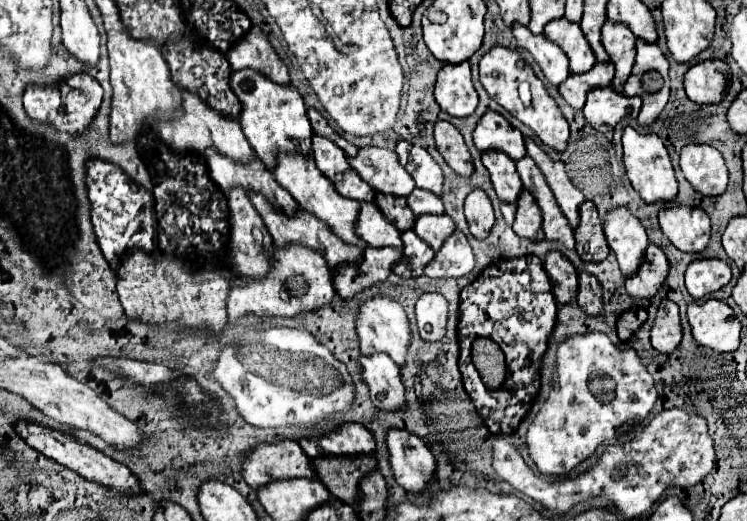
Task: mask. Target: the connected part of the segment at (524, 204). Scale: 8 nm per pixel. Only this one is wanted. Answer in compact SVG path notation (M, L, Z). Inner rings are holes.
M521 191L521 197L517 199L517 215L515 215L513 231L519 237L531 239L531 241L543 239L543 233L541 233L541 209L539 209L535 197L529 191Z

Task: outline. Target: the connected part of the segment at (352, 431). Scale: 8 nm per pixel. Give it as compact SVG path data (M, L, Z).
M347 423L337 433L325 435L321 439L301 439L299 445L309 457L331 455L331 457L357 457L357 455L373 455L377 445L375 437L369 429L359 423Z

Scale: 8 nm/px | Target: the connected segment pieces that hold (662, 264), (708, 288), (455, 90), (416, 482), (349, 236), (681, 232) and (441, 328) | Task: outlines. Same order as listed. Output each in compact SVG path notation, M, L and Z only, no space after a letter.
M651 243L637 275L625 279L627 295L635 299L651 299L665 285L667 273L669 273L669 261L665 253Z
M699 259L693 261L685 271L687 291L695 299L719 291L729 281L731 281L731 269L721 259Z
M469 61L461 65L445 65L439 71L435 85L439 107L453 117L469 117L477 109L477 91L471 83Z
M389 431L389 461L397 483L409 493L423 493L433 481L437 463L429 447L409 431Z
M281 155L279 163L273 171L277 183L287 189L293 199L299 203L299 207L311 215L315 215L317 219L321 219L337 237L341 237L345 243L349 245L359 245L361 249L367 247L367 243L355 233L355 225L357 225L357 217L359 217L359 201L353 199L345 199L337 193L337 189L333 187L333 183L317 169L315 161L311 155L301 157L301 155Z
M699 207L661 209L659 225L665 237L685 253L701 253L711 237L709 217Z
M423 293L415 305L419 335L425 341L441 341L445 337L447 313L449 305L441 293Z

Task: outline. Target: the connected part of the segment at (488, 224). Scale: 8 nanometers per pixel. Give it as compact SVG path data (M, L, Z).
M475 189L469 193L469 197L465 199L465 217L469 223L469 231L475 239L485 239L489 235L495 223L495 215L485 191Z

